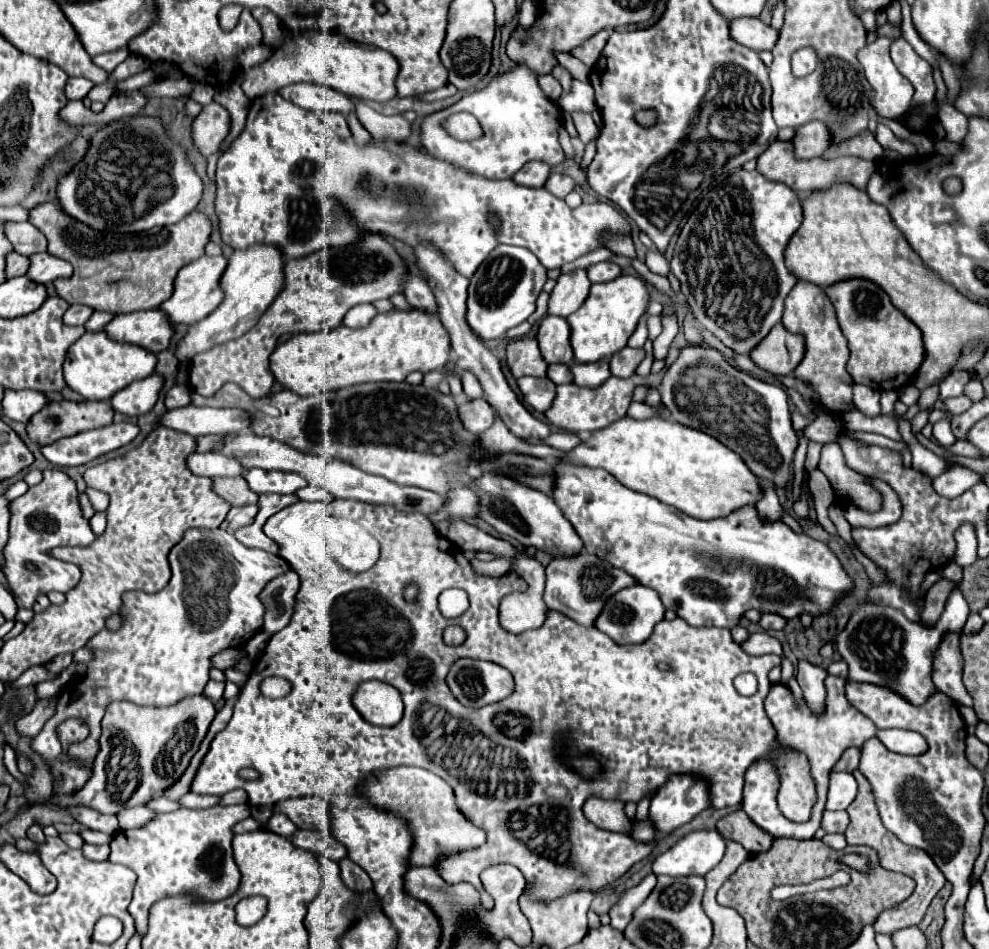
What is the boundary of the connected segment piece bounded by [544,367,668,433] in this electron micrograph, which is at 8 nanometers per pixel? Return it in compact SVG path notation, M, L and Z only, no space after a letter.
M664 367L658 374L650 374L646 378L642 378L638 375L632 375L628 379L620 379L620 377L610 377L604 381L604 385L596 387L596 389L582 389L582 387L576 387L574 383L570 385L560 385L556 389L556 399L554 403L550 405L550 409L544 413L546 419L556 425L558 429L562 431L568 431L568 433L584 433L584 431L600 431L608 425L612 425L614 421L622 419L632 403L632 393L634 393L634 387L638 385L648 384L651 386L658 386L664 377L668 367Z

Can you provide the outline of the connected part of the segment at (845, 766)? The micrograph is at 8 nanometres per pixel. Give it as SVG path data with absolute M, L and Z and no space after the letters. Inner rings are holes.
M850 747L850 749L846 749L842 753L838 763L834 765L834 771L848 771L848 773L852 773L854 769L858 769L858 761L860 761L860 749Z

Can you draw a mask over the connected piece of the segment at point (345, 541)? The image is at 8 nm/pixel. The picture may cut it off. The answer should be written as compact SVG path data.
M298 501L294 505L284 507L276 515L272 515L266 525L264 533L280 543L280 557L296 571L300 577L308 575L308 571L316 571L316 567L324 563L338 563L346 571L362 573L368 571L378 559L378 543L368 531L364 531L362 521L344 519L334 511L324 511L326 505L322 502Z

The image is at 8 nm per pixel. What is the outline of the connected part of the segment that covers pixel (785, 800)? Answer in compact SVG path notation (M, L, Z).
M786 755L778 759L780 791L778 807L792 821L806 821L816 801L814 781L808 771L808 761L802 755Z

